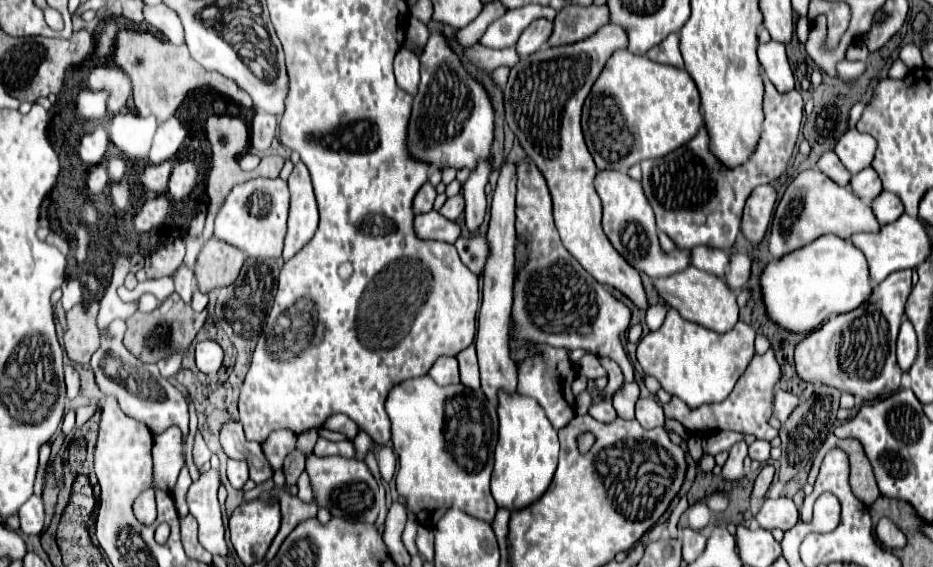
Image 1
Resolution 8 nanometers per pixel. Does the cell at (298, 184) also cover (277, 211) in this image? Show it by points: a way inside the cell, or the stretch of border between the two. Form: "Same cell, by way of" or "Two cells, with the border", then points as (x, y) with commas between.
Two cells, with the border (282, 258), (284, 238), (288, 227), (288, 214), (290, 211), (290, 193), (288, 190), (287, 181)

